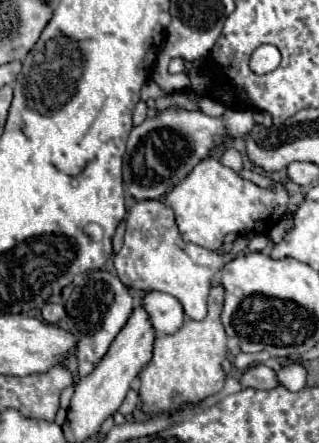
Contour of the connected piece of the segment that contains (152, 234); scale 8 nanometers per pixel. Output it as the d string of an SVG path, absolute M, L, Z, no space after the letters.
M140 201L128 213L124 245L122 251L114 257L114 267L118 271L118 279L124 285L130 285L134 289L156 289L162 293L170 293L182 303L184 313L190 319L202 321L206 317L206 297L218 273L218 265L224 265L239 252L245 251L253 235L254 233L249 232L238 236L229 254L218 255L214 251L202 249L200 245L186 243L178 233L174 213L170 213L164 203Z

